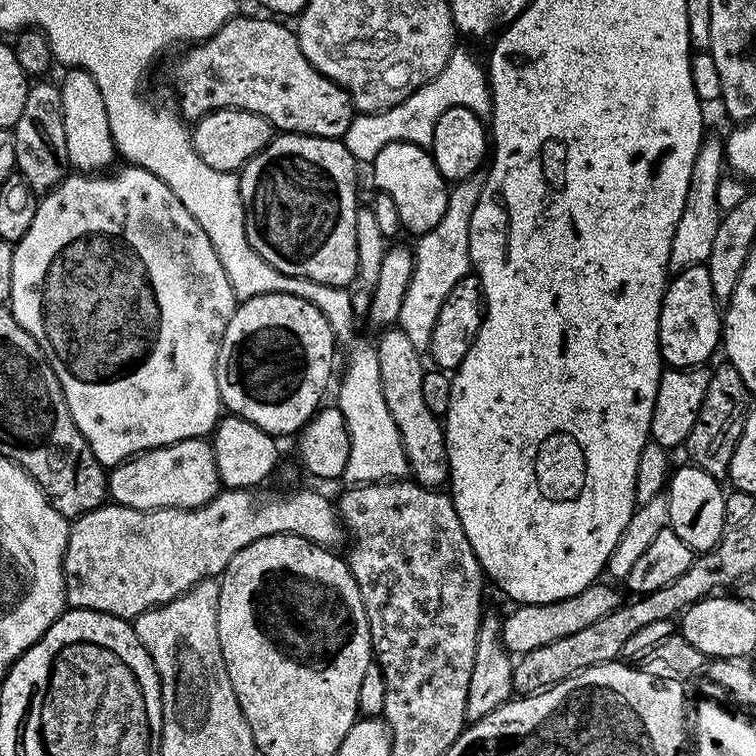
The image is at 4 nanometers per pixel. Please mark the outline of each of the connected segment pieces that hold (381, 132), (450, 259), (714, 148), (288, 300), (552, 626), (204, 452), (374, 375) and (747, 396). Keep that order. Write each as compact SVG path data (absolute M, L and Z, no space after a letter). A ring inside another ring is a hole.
M462 46L453 49L446 66L434 79L422 85L398 106L384 112L359 113L353 117L346 134L344 145L359 163L370 164L378 152L392 141L406 141L414 145L431 147L437 118L452 108L470 109L482 121L489 121L492 115L492 92L485 69L464 50Z
M464 192L464 200L448 200L442 220L415 241L414 272L406 290L406 298L402 298L398 326L418 349L427 349L434 322L438 322L438 310L442 310L442 302L446 302L450 290L458 286L460 279L469 275L472 259L468 239L470 218L474 218L474 206L478 206L478 200L476 196L472 196L472 192Z
M709 135L701 144L694 158L694 170L690 170L690 186L686 194L686 206L682 206L682 218L678 218L678 230L674 230L674 242L670 245L669 269L680 272L690 266L707 265L710 250L718 231L722 215L720 208L720 175L726 172L725 141Z
M275 292L237 303L236 313L226 326L226 334L222 334L216 359L220 403L231 415L254 422L254 426L274 437L299 433L321 407L320 399L332 380L332 359L336 356L336 348L338 341L330 322L322 311L304 298Z
M597 582L574 594L570 598L562 598L549 604L522 604L513 607L513 612L503 617L500 639L509 653L517 657L524 656L530 650L538 650L538 646L547 646L549 642L558 642L562 638L570 638L570 634L578 634L578 630L586 630L598 618L606 618L619 608L622 603L620 592L611 583Z
M207 439L183 440L151 448L108 472L108 494L115 503L149 512L159 508L201 508L222 491L214 450Z
M358 344L354 350L336 400L337 407L340 407L346 418L351 442L343 481L351 486L375 483L377 480L401 479L407 475L408 460L401 445L400 431L390 417L383 397L378 354L370 344Z
M721 362L717 368L711 369L711 373L710 386L706 386L706 398L702 398L702 410L698 410L698 422L694 422L694 430L690 430L686 451L695 467L706 470L711 476L724 478L750 411L748 403L754 400L754 396L748 391L746 382L742 382L742 374L738 374L732 364Z

